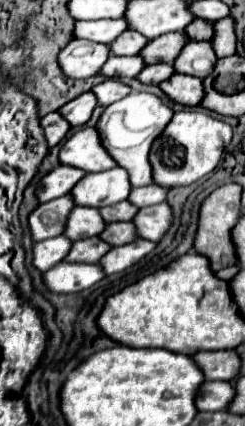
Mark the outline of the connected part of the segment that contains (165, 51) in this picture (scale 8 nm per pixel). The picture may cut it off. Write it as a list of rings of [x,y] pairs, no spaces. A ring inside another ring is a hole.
[[[165,33],[165,37],[157,37],[153,41],[149,41],[149,45],[145,47],[145,63],[153,65],[153,63],[173,63],[181,49],[189,43],[187,33]]]

